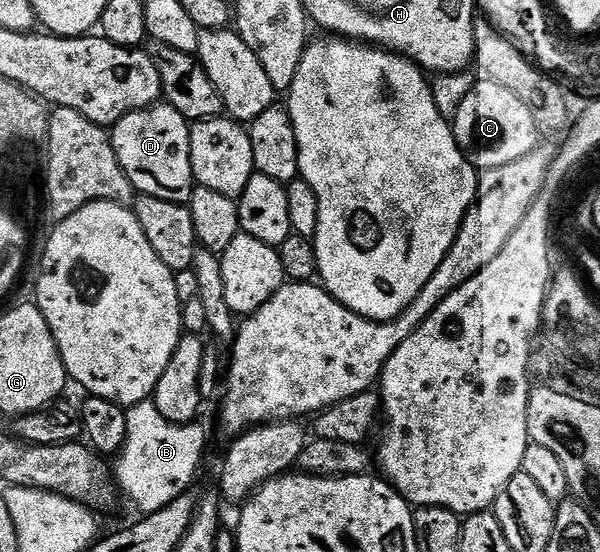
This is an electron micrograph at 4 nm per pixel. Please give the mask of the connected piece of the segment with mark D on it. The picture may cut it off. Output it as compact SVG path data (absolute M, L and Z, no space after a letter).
M155 104L146 110L126 114L112 127L116 160L139 195L175 203L189 203L196 187L192 170L191 123L169 104Z

